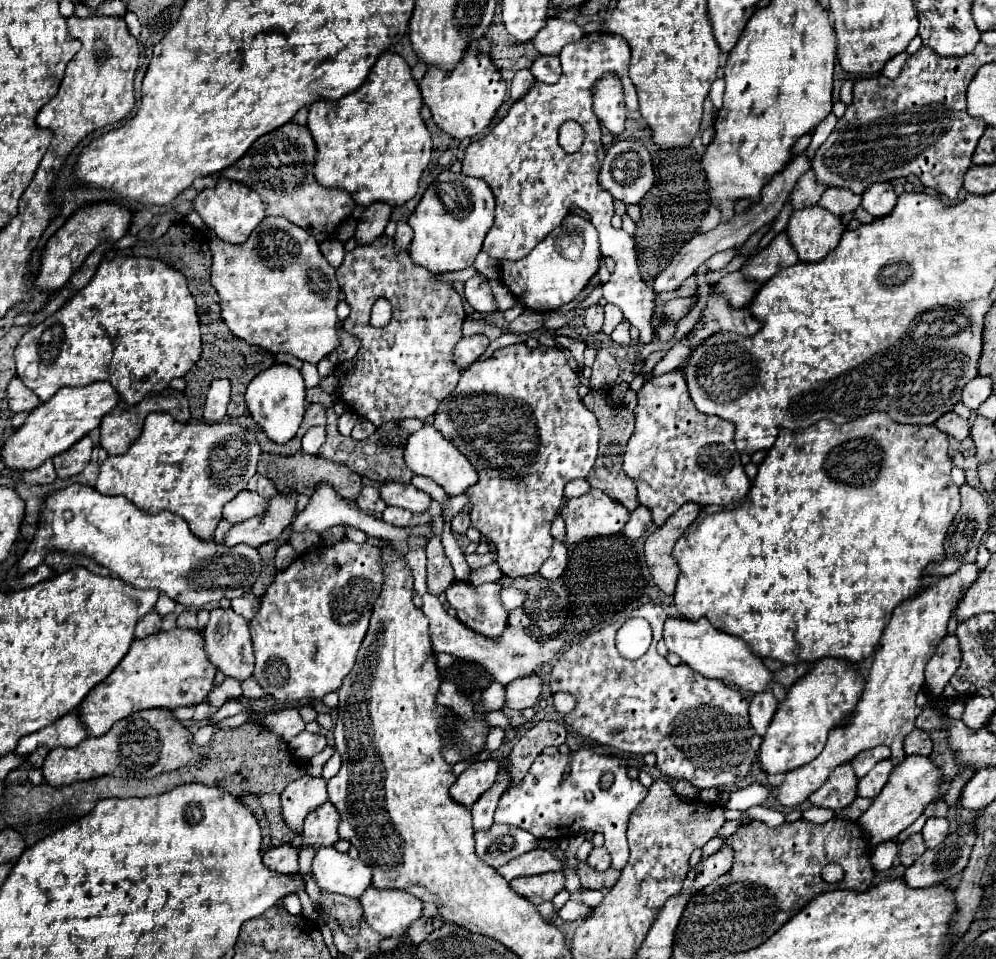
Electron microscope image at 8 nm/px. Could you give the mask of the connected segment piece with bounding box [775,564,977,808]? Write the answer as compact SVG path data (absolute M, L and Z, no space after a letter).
M961 564L959 572L945 576L941 582L927 586L919 596L905 600L893 610L893 616L883 630L879 646L873 656L873 666L865 680L865 690L849 716L847 722L835 726L829 732L829 740L823 752L805 766L787 772L785 782L779 786L775 798L781 806L797 806L803 804L827 776L845 762L851 762L859 752L885 744L891 748L891 762L893 766L901 764L905 758L903 752L903 738L913 730L917 718L915 696L923 688L923 670L925 664L931 660L939 642L947 636L947 622L957 606L961 596L961 586L971 586L977 580L977 564Z

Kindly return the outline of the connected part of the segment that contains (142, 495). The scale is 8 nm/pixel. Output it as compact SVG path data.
M151 414L143 424L143 432L139 440L135 440L129 452L121 456L107 456L105 464L99 466L97 490L109 496L125 496L137 508L157 514L169 510L179 514L191 528L191 532L201 540L211 540L219 520L223 506L233 500L241 490L245 490L247 482L253 478L257 462L261 456L261 448L255 440L253 430L243 428L235 422L217 422L217 424L183 424L173 420L169 414Z

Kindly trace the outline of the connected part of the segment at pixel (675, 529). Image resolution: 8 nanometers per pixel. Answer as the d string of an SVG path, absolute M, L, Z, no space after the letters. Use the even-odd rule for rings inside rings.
M683 504L657 532L653 532L645 542L645 558L649 564L649 570L653 574L655 584L665 592L673 594L677 578L679 578L679 566L675 564L671 552L679 536L695 522L699 516L701 506L699 504Z

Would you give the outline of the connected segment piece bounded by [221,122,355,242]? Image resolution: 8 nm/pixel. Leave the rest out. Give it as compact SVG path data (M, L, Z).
M289 122L261 136L247 150L247 154L233 166L225 168L221 176L237 180L257 190L265 204L267 216L283 216L289 222L297 224L299 228L307 230L311 236L315 236L317 242L323 242L337 232L341 222L349 218L351 210L355 208L355 202L345 190L329 190L319 186L313 176L313 162L315 162L315 142L307 132L307 126Z

